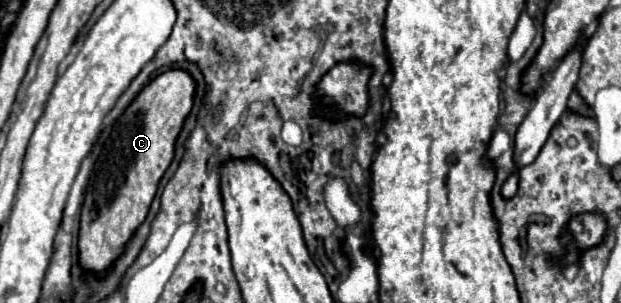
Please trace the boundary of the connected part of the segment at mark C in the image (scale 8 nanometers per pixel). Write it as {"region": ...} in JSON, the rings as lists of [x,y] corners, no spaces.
{"region":[[[166,70],[148,82],[114,122],[110,142],[104,142],[94,164],[82,204],[78,236],[80,270],[104,276],[124,254],[138,226],[146,220],[158,184],[174,160],[176,140],[194,106],[194,92],[196,80],[188,70]]]}

